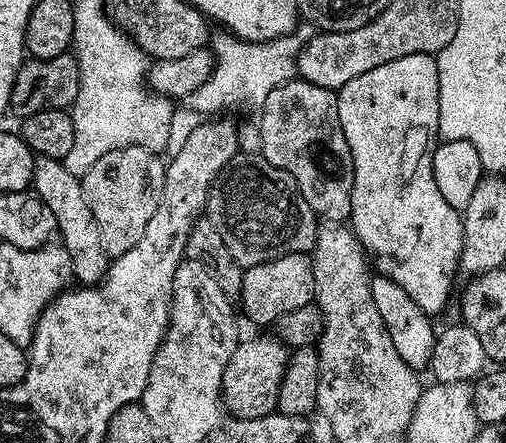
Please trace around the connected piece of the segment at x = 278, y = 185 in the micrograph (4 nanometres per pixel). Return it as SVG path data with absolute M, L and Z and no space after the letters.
M237 155L229 162L210 187L204 212L242 267L292 253L312 254L317 241L319 218L303 199L295 179L260 155Z

